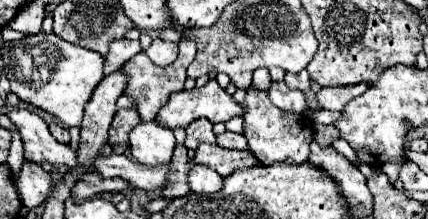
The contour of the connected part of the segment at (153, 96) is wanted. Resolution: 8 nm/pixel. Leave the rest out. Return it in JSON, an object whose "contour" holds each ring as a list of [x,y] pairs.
{"contour":[[[188,38],[180,40],[178,42],[180,46],[180,54],[178,54],[178,60],[174,64],[170,64],[168,68],[160,68],[160,66],[154,66],[150,62],[150,58],[146,56],[146,52],[140,52],[136,54],[126,66],[124,70],[128,70],[128,90],[124,90],[124,94],[132,96],[138,100],[138,110],[140,110],[140,118],[144,122],[148,120],[154,120],[156,118],[156,112],[160,110],[160,106],[164,106],[164,102],[168,100],[168,94],[174,94],[174,92],[180,92],[184,88],[184,80],[186,80],[186,68],[188,64],[194,60],[196,56],[196,44]]]}

